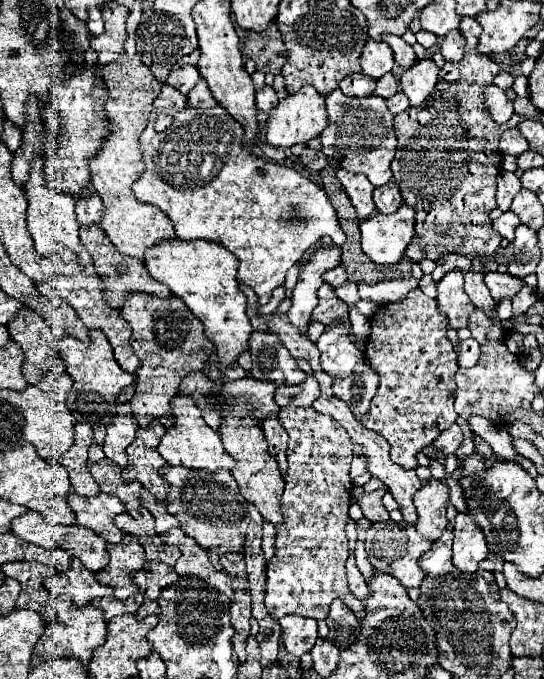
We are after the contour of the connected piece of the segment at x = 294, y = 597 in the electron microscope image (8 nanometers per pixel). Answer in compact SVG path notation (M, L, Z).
M311 406L281 408L279 420L289 434L289 446L287 446L289 470L287 470L285 492L283 492L283 500L281 500L283 524L277 528L277 536L275 536L275 556L267 562L265 608L269 610L269 614L275 620L279 620L287 614L325 620L329 614L329 604L336 598L340 598L357 619L363 620L365 607L359 599L351 595L345 567L346 560L349 558L345 524L347 524L347 512L351 506L351 490L353 490L353 484L349 478L349 466L353 460L351 440L349 440L347 432L331 416L319 414Z

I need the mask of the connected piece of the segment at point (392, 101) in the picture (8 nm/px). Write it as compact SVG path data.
M397 92L395 96L387 98L387 108L389 108L393 114L399 114L399 112L403 112L403 110L409 108L409 100L407 100L407 96L405 96L403 92Z

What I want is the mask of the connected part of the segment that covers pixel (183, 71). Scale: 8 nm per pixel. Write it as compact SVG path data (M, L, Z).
M185 64L185 66L181 66L181 68L177 68L177 70L173 70L169 74L167 84L173 86L173 88L177 88L181 94L189 94L189 90L195 86L197 80L199 80L197 68L191 66L191 64Z

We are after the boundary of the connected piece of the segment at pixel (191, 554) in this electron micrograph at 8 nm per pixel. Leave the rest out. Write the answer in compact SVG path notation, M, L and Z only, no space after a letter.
M181 528L165 530L159 536L165 544L171 544L171 546L179 548L181 558L175 564L175 572L179 576L199 576L199 578L209 580L211 574L215 574L215 568L209 562L205 550L201 546L197 546L197 542L193 538L189 538Z

